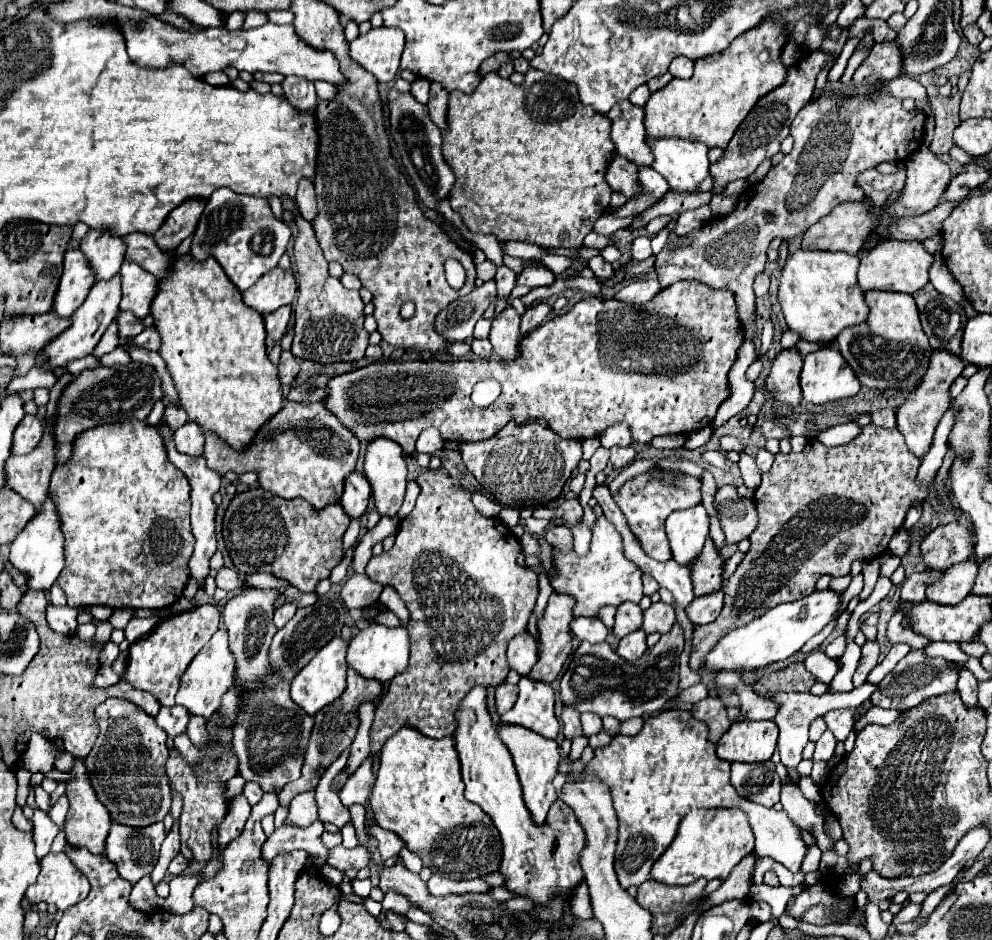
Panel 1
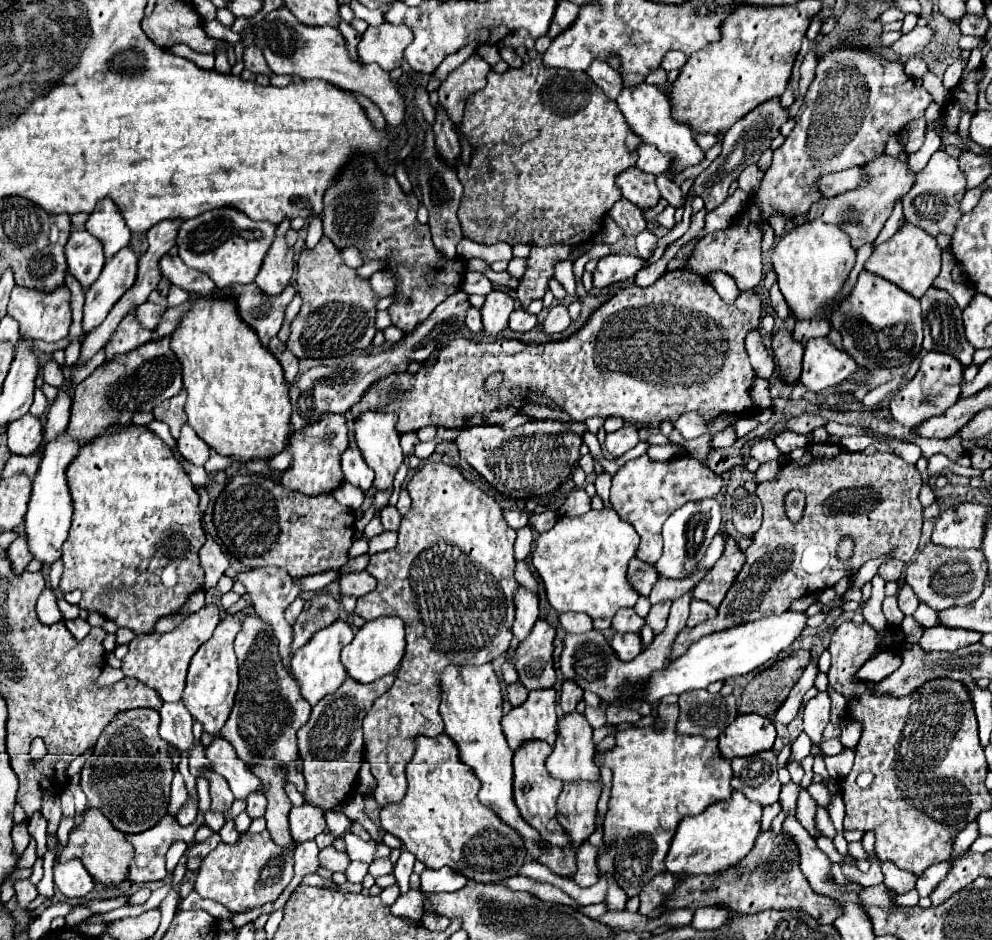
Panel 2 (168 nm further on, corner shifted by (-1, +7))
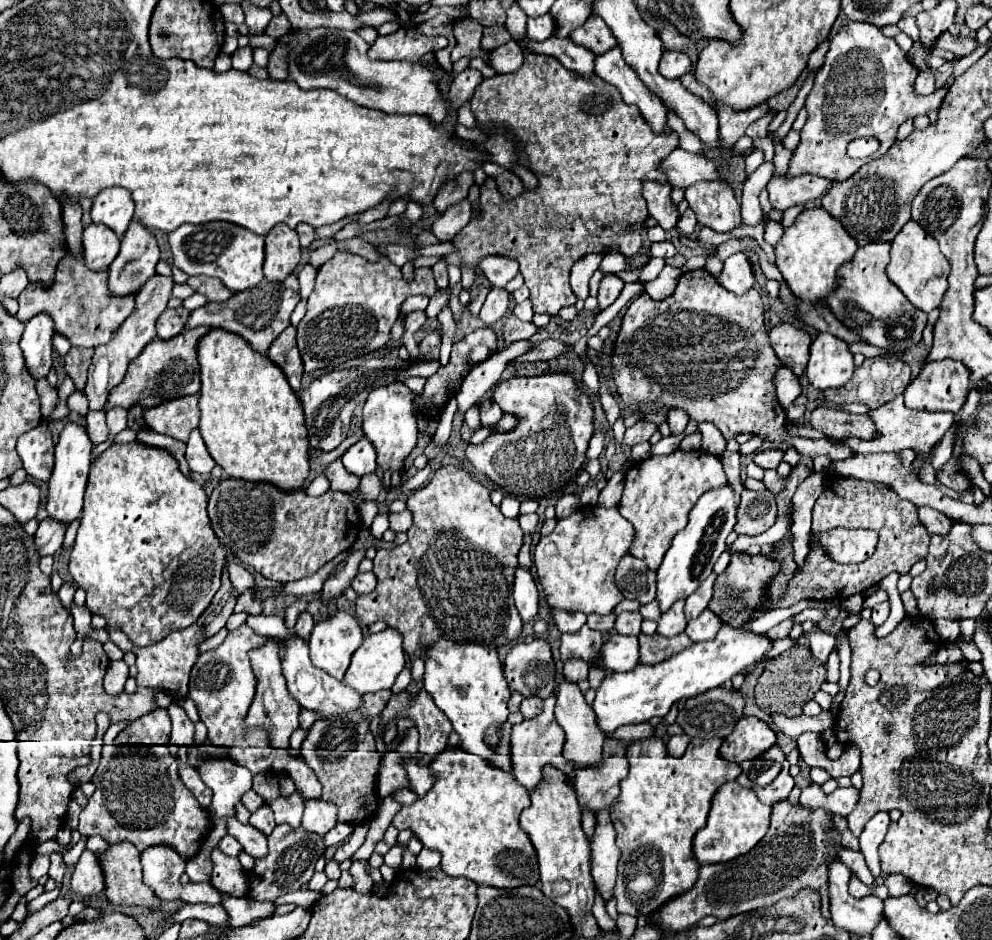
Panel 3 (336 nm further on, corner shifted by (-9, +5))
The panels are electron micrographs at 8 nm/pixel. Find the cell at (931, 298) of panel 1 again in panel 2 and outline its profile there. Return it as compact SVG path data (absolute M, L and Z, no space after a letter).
M930 287L922 301L924 319L924 349L950 353L964 367L972 365L974 347L968 345L962 325L962 309L950 297L950 293Z

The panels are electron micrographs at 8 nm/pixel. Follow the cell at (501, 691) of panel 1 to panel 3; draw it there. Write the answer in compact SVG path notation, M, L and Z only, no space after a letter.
M526 697L526 699L522 699L520 713L524 715L524 719L530 719L530 717L538 715L540 711L542 711L542 699L540 697Z

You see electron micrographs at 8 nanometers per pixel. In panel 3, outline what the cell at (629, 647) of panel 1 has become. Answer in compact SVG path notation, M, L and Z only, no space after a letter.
M614 633L602 647L604 663L610 671L630 671L634 669L640 661L640 645L638 637L628 637L628 635L618 635Z

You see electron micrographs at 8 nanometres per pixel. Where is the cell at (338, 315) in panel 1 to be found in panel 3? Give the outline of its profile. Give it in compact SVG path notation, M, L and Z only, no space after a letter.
M338 251L318 267L316 287L308 297L308 309L298 325L296 341L306 371L338 367L354 357L380 349L390 339L390 327L400 315L400 305L410 295L432 295L436 281L430 267L418 267L412 283L402 279L400 269L388 259L368 263L350 251Z

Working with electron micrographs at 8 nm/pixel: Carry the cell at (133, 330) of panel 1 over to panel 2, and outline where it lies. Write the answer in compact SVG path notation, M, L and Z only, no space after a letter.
M146 301L146 303L138 305L138 309L136 309L140 325L144 325L144 327L146 327L146 329L150 329L150 331L154 331L154 329L158 327L160 315L162 315L164 311L166 311L166 309L164 309L162 305L158 305L158 303L150 303L150 301Z

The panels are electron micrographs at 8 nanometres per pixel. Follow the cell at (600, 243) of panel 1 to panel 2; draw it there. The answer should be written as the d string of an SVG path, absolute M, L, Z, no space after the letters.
M620 199L612 209L610 209L610 217L624 229L626 235L636 237L638 233L642 233L648 225L646 219L642 215L642 209L638 209L636 205L632 205L626 199Z

